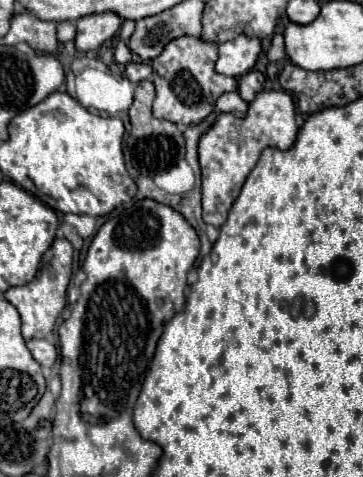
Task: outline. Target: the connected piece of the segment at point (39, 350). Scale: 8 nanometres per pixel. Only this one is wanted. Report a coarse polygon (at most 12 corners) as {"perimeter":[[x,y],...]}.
{"perimeter":[[32,338],[28,350],[42,366],[50,368],[58,358],[54,344]]}

